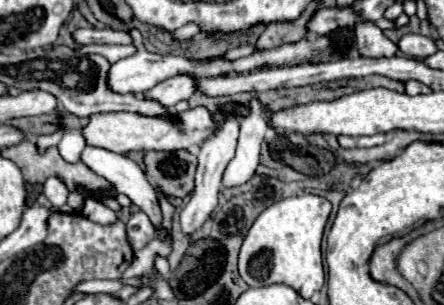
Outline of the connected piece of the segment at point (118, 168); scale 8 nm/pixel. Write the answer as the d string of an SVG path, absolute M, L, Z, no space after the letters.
M86 145L80 159L96 175L108 179L118 193L130 197L132 203L138 205L154 225L160 223L160 207L156 203L156 191L152 191L152 185L148 183L144 171L132 159L94 145Z

